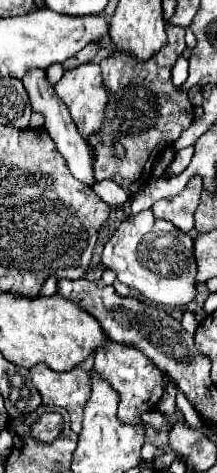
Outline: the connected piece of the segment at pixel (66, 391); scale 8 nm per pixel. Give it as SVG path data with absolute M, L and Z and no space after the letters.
M35 365L31 367L31 379L41 393L43 405L57 405L67 409L71 415L71 429L79 433L83 407L89 401L91 375L81 367L75 367L69 373L57 373L45 365Z

